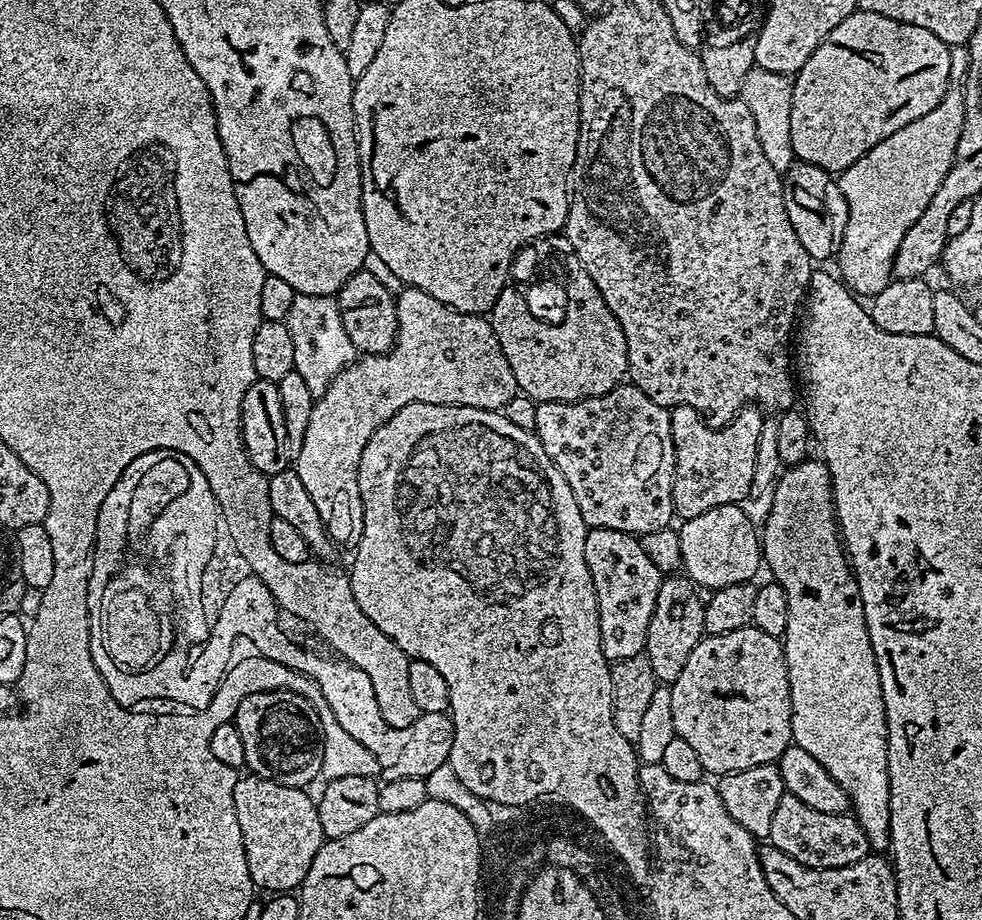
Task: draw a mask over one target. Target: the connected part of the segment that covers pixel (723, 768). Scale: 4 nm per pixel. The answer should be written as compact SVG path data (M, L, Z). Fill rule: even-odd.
M754 626L743 628L742 630L730 630L730 634L718 634L717 636L705 636L690 650L690 658L686 658L686 666L682 666L682 674L671 681L672 697L670 707L674 709L674 730L696 753L698 759L702 761L705 773L714 774L719 778L727 772L737 772L738 770L750 770L750 766L762 766L763 764L776 764L780 756L788 749L792 743L792 703L790 702L790 682L788 681L788 671L786 670L786 658L784 657L783 643L777 637L766 634Z

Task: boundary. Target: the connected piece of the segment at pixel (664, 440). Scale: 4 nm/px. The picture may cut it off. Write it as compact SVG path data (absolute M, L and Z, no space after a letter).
M621 382L614 390L594 398L575 400L574 402L537 403L536 413L534 414L536 437L542 442L542 450L546 450L550 462L554 462L554 466L558 466L562 478L566 478L566 486L570 486L570 494L574 494L574 502L578 502L578 514L582 514L582 518L588 523L589 529L622 530L623 532L631 532L637 537L642 537L669 527L673 523L674 498L672 495L674 494L676 459L674 458L674 438L670 430L671 417L672 413L669 409L658 406L658 402L654 402L654 398L646 398L646 394L642 394L642 390L638 390L635 384L631 382Z

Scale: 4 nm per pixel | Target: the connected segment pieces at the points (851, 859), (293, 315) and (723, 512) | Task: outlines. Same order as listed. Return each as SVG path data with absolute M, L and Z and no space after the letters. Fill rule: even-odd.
M785 794L774 809L774 819L770 825L767 843L773 848L790 854L794 862L811 868L841 868L854 866L870 854L868 839L855 815L822 814L822 810L810 810L806 802Z
M297 294L290 305L290 312L286 314L284 325L286 330L290 330L294 345L294 370L302 374L313 398L321 396L332 379L358 358L354 342L350 342L346 328L342 326L340 311L333 297Z
M740 504L714 506L714 510L706 510L706 514L698 514L698 518L679 525L683 571L701 589L747 584L757 579L760 568L762 572L762 540L757 525L756 528L752 525L751 518L742 509Z

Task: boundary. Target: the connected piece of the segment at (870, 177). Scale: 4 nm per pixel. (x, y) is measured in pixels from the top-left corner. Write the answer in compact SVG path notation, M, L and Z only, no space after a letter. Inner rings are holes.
M949 87L930 114L922 114L910 126L894 130L890 138L882 138L878 146L839 173L838 183L849 207L849 222L834 263L840 267L839 279L857 297L876 296L894 279L894 254L898 254L906 230L918 222L922 210L930 206L930 198L942 186L942 178L946 178L956 153L963 121L964 93L959 87Z

